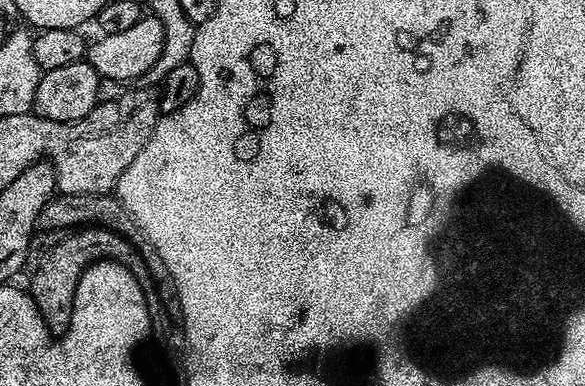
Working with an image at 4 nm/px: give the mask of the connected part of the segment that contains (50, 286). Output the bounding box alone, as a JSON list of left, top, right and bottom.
[30,228,124,327]

